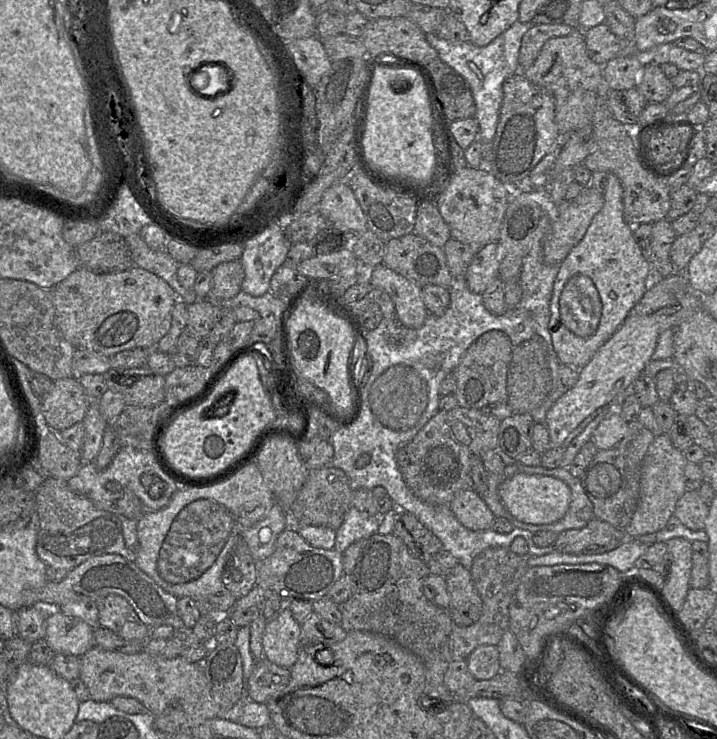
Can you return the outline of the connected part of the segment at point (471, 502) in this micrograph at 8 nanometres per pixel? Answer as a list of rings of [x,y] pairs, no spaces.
[[[473,488],[458,491],[449,507],[458,521],[470,530],[489,530],[496,518]]]

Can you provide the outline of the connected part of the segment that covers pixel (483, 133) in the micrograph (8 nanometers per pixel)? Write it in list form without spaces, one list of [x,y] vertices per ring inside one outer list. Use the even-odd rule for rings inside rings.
[[[427,33],[426,40],[436,50],[438,58],[467,81],[476,106],[474,118],[479,126],[478,139],[481,142],[492,142],[500,115],[502,85],[505,79],[513,74],[505,61],[503,35],[497,36],[485,46],[476,46],[471,41],[444,39],[437,33]]]

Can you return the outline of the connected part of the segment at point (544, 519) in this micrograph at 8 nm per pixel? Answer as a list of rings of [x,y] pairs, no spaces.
[[[521,472],[507,477],[500,484],[499,496],[514,518],[534,525],[551,524],[561,520],[568,511],[571,502],[571,490],[562,480],[545,475],[530,475]]]

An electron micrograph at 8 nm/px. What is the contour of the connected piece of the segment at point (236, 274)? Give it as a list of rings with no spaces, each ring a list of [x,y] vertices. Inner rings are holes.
[[[240,259],[220,263],[212,270],[212,273],[212,288],[208,297],[210,300],[225,301],[241,291],[244,268]]]

